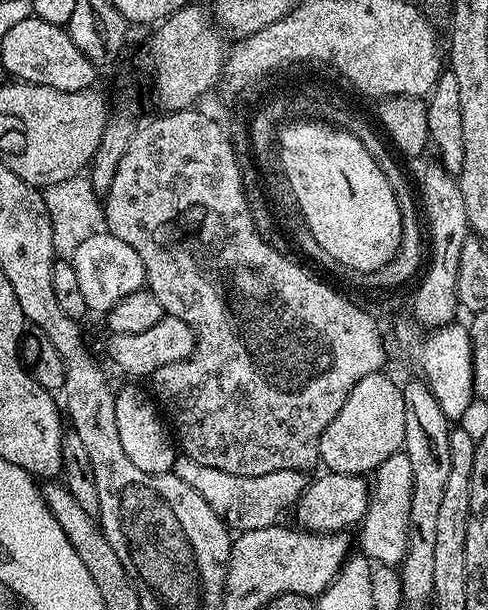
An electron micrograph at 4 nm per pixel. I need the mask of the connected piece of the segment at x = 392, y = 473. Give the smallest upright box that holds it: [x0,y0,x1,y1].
[358,451,412,566]

